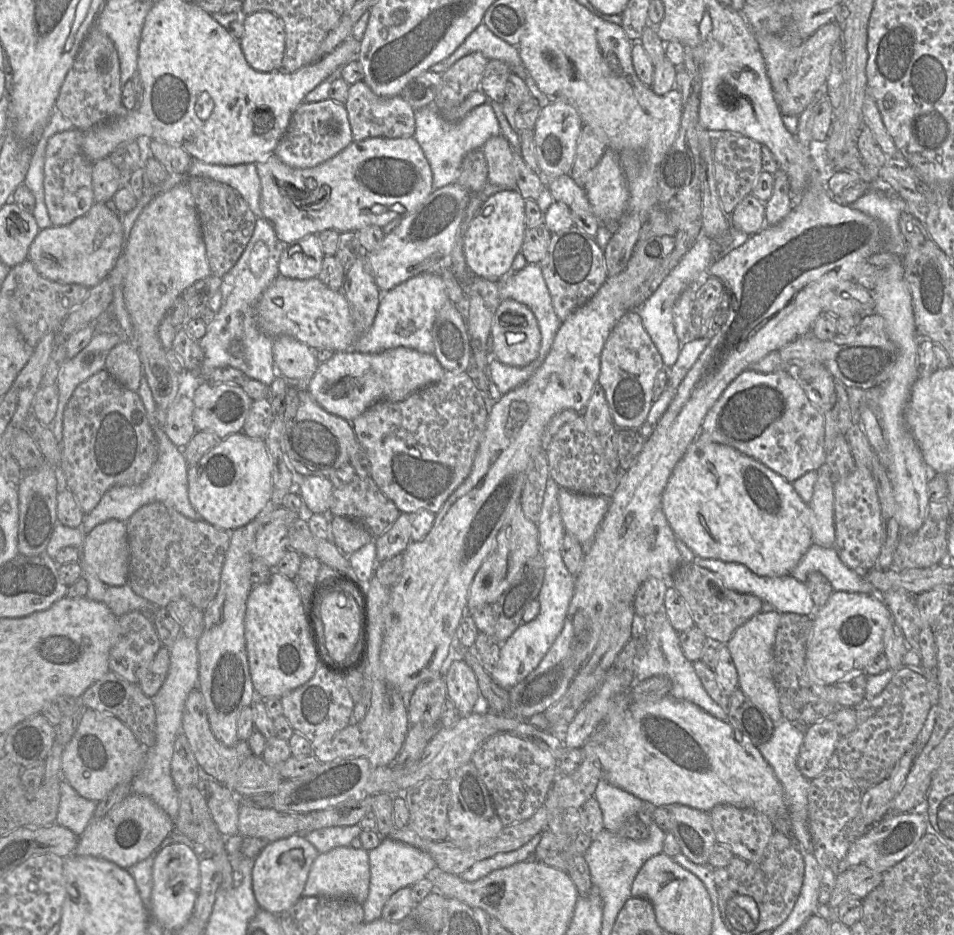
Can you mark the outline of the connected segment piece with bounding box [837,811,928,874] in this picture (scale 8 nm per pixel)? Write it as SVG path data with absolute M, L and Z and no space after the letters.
M922 811L890 813L864 835L851 842L846 857L839 861L837 874L856 865L865 865L874 871L884 873L906 858L926 832L928 825Z

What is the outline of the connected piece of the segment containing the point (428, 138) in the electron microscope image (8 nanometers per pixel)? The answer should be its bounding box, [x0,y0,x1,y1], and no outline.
[414,102,500,189]

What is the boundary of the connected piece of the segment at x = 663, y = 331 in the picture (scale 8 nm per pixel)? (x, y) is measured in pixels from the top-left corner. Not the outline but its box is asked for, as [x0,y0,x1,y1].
[637,233,715,367]

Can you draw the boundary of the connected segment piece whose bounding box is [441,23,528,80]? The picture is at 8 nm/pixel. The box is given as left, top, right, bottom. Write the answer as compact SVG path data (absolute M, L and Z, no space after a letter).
M484 23L479 24L464 42L441 63L444 63L446 67L451 67L460 58L473 52L482 53L488 60L501 60L507 63L512 68L512 72L523 80L528 74L518 47L496 36Z

